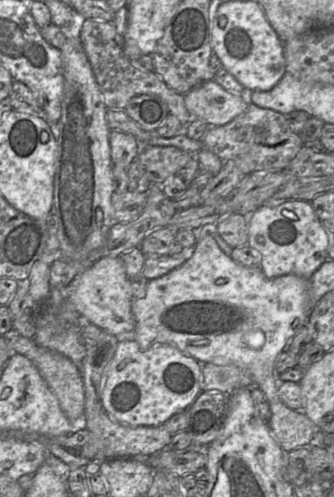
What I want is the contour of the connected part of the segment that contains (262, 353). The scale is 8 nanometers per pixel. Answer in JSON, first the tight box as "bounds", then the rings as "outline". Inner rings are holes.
{"bounds":[117,234,318,452],"outline":[[[208,234],[196,243],[193,256],[168,274],[148,281],[144,295],[133,299],[132,313],[135,319],[133,332],[117,336],[119,341],[134,339],[141,349],[161,343],[171,345],[190,355],[200,363],[236,365],[249,372],[253,382],[269,402],[270,430],[286,452],[310,446],[318,429],[303,411],[287,407],[278,395],[280,378],[275,361],[286,350],[298,330],[307,325],[310,316],[308,279],[296,275],[267,278],[260,267],[244,267],[224,254],[212,235]]]}

